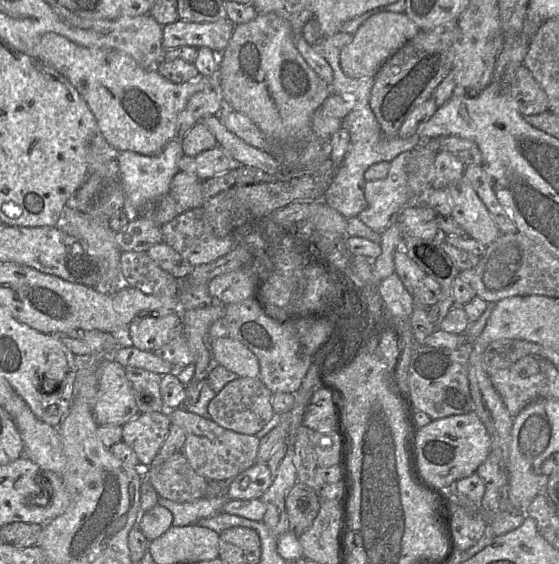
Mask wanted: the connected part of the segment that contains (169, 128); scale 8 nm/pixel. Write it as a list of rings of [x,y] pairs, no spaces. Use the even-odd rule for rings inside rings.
[[[54,32],[45,33],[36,38],[31,57],[54,67],[72,83],[92,110],[98,130],[119,152],[132,151],[148,156],[157,155],[168,142],[175,138],[178,116],[188,100],[195,93],[220,89],[218,73],[217,77],[200,75],[196,79],[177,84],[165,79],[156,69],[142,67],[129,54],[121,50],[83,46]]]

